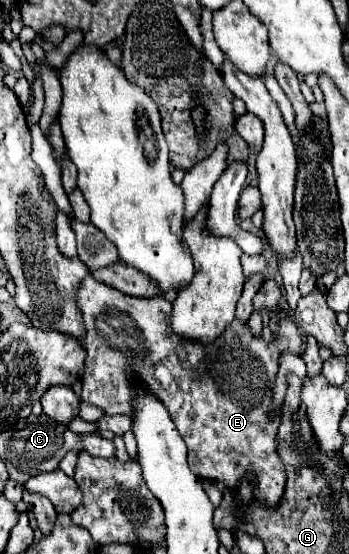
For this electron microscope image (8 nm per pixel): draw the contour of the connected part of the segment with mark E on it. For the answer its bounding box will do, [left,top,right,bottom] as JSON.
[76,274,304,506]

